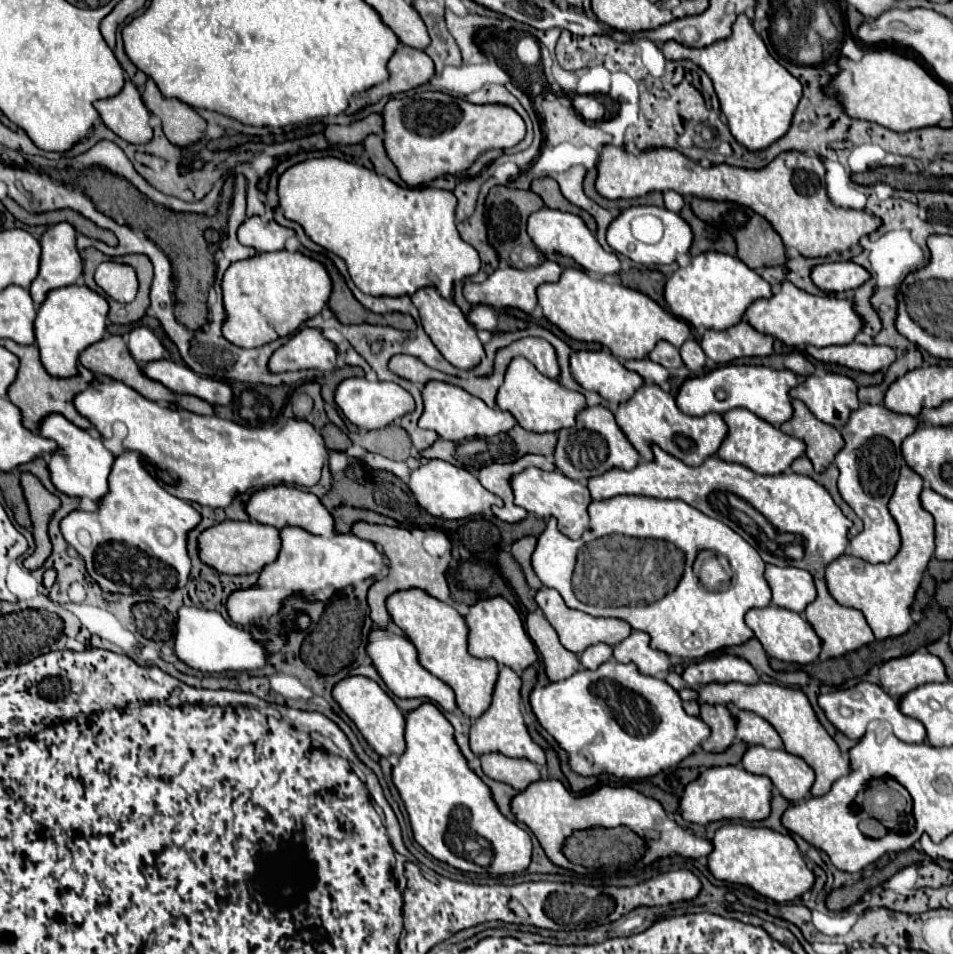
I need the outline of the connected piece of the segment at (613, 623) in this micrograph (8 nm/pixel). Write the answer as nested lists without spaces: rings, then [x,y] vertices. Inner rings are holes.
[[[541,588],[537,592],[535,600],[537,600],[539,608],[543,610],[545,618],[549,620],[549,624],[557,630],[561,644],[567,650],[575,652],[575,654],[581,654],[585,648],[589,648],[593,644],[599,644],[599,642],[615,646],[615,644],[619,644],[621,640],[625,640],[631,634],[631,626],[625,620],[619,620],[619,618],[595,618],[595,616],[589,616],[585,612],[569,608],[565,604],[565,600],[561,598],[561,594],[557,590],[553,590],[553,588]]]

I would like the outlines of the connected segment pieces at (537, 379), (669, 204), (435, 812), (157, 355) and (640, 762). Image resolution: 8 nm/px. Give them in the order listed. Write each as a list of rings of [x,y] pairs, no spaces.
[[[515,358],[505,374],[505,382],[497,394],[497,406],[509,410],[517,422],[529,432],[559,432],[561,428],[575,426],[575,416],[587,406],[585,396],[563,388],[557,380],[545,378],[535,370],[535,366],[525,358]]]
[[[665,190],[665,192],[663,192],[663,198],[665,198],[665,208],[667,208],[667,210],[671,210],[671,212],[681,212],[681,208],[683,208],[683,198],[681,198],[681,194],[677,194],[677,192],[673,192],[673,190]]]
[[[427,702],[419,706],[417,710],[409,712],[407,728],[405,728],[405,742],[407,742],[407,748],[399,764],[393,768],[393,782],[405,802],[413,836],[419,842],[419,846],[423,846],[433,858],[447,862],[449,866],[455,866],[462,872],[481,872],[481,870],[485,870],[487,874],[523,872],[531,862],[529,834],[499,812],[493,800],[491,788],[469,768],[467,758],[459,752],[459,746],[455,744],[453,728],[449,720],[439,712],[437,706]]]
[[[139,326],[139,328],[131,330],[131,334],[129,334],[129,350],[131,350],[133,358],[139,364],[161,360],[163,354],[165,354],[165,346],[161,344],[161,340],[147,326]]]
[[[609,660],[605,664],[601,664],[597,670],[579,670],[575,672],[571,678],[567,680],[561,680],[561,682],[551,682],[547,686],[537,686],[533,692],[531,692],[531,708],[539,720],[539,724],[557,740],[557,744],[569,754],[569,764],[575,772],[583,774],[583,776],[597,776],[597,774],[613,774],[613,776],[619,776],[619,778],[649,778],[649,776],[655,776],[659,774],[661,770],[665,768],[671,768],[671,766],[677,766],[681,760],[685,760],[687,756],[693,754],[693,750],[703,742],[707,740],[709,736],[709,728],[707,724],[697,718],[697,716],[689,716],[683,706],[681,706],[681,698],[679,694],[661,678],[653,678],[653,676],[645,676],[641,674],[635,664],[621,664],[617,660]]]

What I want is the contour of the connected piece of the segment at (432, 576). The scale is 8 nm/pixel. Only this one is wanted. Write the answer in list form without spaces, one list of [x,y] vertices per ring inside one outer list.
[[[357,522],[351,530],[355,536],[363,538],[363,540],[369,540],[373,542],[375,546],[383,548],[385,556],[389,558],[389,572],[387,576],[381,580],[381,582],[375,582],[371,588],[369,588],[369,596],[367,596],[367,602],[369,602],[369,608],[371,608],[371,620],[377,628],[381,630],[387,630],[389,628],[389,622],[391,622],[391,616],[385,608],[385,600],[399,592],[399,590],[409,590],[409,588],[419,588],[423,592],[427,592],[429,596],[437,598],[437,600],[443,600],[447,602],[449,600],[449,586],[447,586],[447,578],[445,578],[445,572],[449,568],[449,560],[451,560],[451,554],[449,554],[449,546],[447,546],[447,552],[441,554],[441,556],[435,556],[435,554],[429,554],[423,546],[423,540],[427,536],[425,530],[419,530],[419,528],[401,528],[401,526],[377,526],[377,524],[367,524],[367,522]]]

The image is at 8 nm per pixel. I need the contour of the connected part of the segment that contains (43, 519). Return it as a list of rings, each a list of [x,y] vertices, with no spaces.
[[[29,472],[21,474],[21,486],[25,490],[25,498],[29,504],[29,512],[31,512],[31,520],[33,520],[33,538],[37,544],[35,552],[29,558],[25,558],[23,564],[29,570],[37,570],[37,568],[43,568],[45,560],[49,558],[49,554],[53,550],[49,534],[47,534],[47,526],[49,526],[53,512],[59,510],[61,500],[55,494],[51,494],[49,490],[45,490],[45,486]]]

